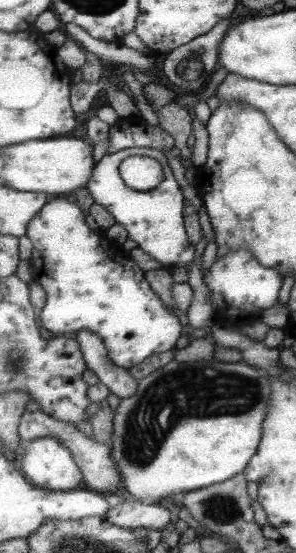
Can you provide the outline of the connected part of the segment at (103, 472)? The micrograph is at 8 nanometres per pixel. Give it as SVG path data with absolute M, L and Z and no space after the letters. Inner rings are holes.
M25 410L21 414L21 420L17 422L17 426L19 426L21 444L29 444L29 442L39 440L39 438L55 438L57 442L61 442L73 454L75 466L79 466L79 472L83 474L83 488L87 488L91 492L97 492L97 494L113 494L115 488L121 484L121 478L115 472L115 466L111 462L111 448L109 448L107 442L99 444L91 436L85 436L85 434L77 432L77 428L73 424L57 420L57 418L41 412L41 410L35 410L35 412Z

